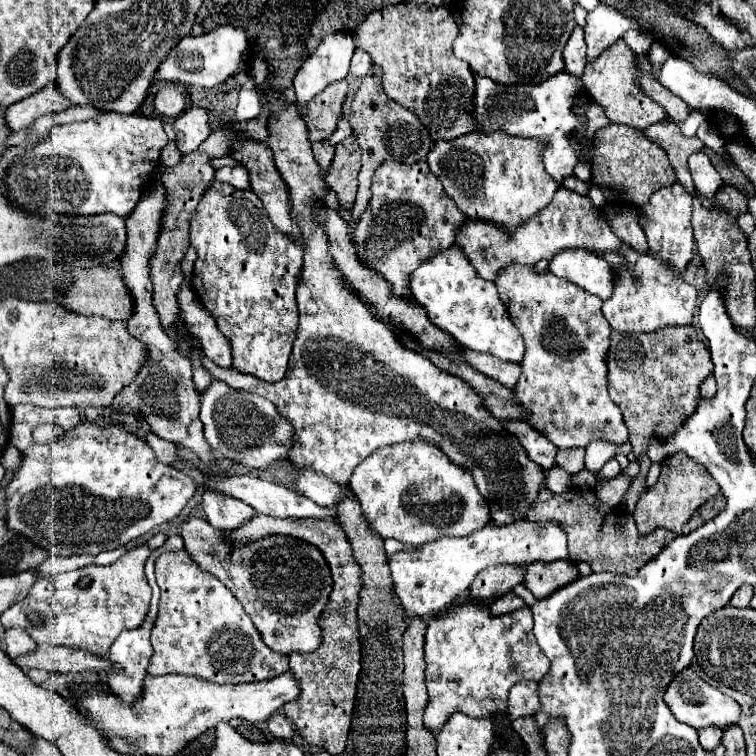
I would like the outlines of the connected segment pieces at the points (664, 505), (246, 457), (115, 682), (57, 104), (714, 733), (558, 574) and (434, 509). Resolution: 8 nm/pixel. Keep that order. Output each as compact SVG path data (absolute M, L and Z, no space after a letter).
M683 452L673 454L671 458L667 458L663 462L661 474L659 474L655 486L651 486L647 492L643 492L637 506L635 506L633 520L639 528L639 534L647 536L657 528L665 528L669 532L683 534L683 526L689 522L693 512L699 510L715 494L719 494L719 490L721 490L719 484L713 480L713 476L707 472L705 466L691 460Z
M213 382L201 398L201 422L205 440L219 456L233 460L247 468L267 468L289 458L295 446L295 426L281 416L275 404L267 398L243 390L235 390L223 382Z
M175 534L175 536L169 536L167 542L165 542L161 548L157 548L157 550L151 552L151 556L149 556L149 560L147 560L147 564L145 564L145 576L147 576L149 586L153 588L153 598L151 598L151 608L149 608L147 620L145 620L139 628L135 628L135 630L121 632L121 636L119 636L119 638L115 640L115 644L111 646L109 660L115 660L115 668L119 668L119 672L113 672L113 676L109 676L109 682L107 682L107 684L109 684L111 692L113 692L115 696L119 696L125 704L133 704L135 700L139 700L139 698L143 696L143 692L141 692L141 684L143 684L143 676L147 674L149 658L151 658L151 654L153 654L149 636L151 636L151 628L153 628L153 624L155 624L155 620L157 620L157 604L159 604L159 586L155 584L153 562L155 562L155 558L157 558L161 552L169 552L169 550L171 550L171 552L179 552L179 550L183 550L183 548L185 548L183 536L181 536L181 534Z
M57 82L47 84L43 90L35 92L35 96L27 96L27 100L19 100L7 108L7 126L17 132L21 128L31 126L39 116L51 112L63 112L71 108L73 102L63 96Z
M711 726L711 728L701 728L699 730L699 742L701 742L701 746L705 750L715 750L715 746L721 742L721 738L723 738L723 730L721 728Z
M535 560L531 564L523 564L521 568L525 572L523 586L529 588L537 600L549 596L551 592L555 592L555 588L561 588L563 584L569 584L571 580L575 580L575 576L579 576L577 570L563 560L557 562Z
M403 442L375 450L355 468L349 486L361 504L361 512L369 528L379 536L395 536L401 542L407 542L409 536L417 536L417 542L431 542L443 536L469 536L489 524L487 500L479 496L471 474L455 466L447 456L443 456L443 452L439 452L439 448L433 448L433 444L427 442Z

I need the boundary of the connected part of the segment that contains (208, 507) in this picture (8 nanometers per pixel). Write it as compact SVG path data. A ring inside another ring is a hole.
M211 490L203 492L201 504L205 506L203 510L209 524L221 532L237 530L255 516L255 510L249 504Z

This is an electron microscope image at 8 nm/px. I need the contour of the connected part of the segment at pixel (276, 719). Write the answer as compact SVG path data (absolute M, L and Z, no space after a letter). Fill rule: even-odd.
M277 712L275 716L271 716L271 720L267 722L267 728L279 740L293 740L293 728L283 712Z

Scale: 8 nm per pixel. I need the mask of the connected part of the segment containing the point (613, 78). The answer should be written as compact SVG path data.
M619 38L607 50L603 50L593 62L589 62L585 66L581 80L583 80L589 96L603 108L603 112L607 114L607 118L611 122L631 124L635 128L645 130L651 124L665 120L667 112L655 100L651 100L639 86L639 80L637 80L639 64L635 60L637 60L637 54L623 42L623 38Z

